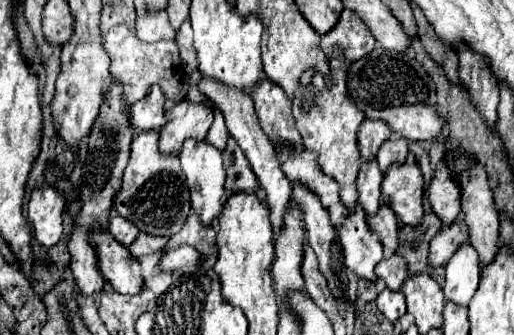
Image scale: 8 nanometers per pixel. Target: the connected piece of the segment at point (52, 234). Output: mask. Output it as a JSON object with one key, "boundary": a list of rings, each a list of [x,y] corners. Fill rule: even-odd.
{"boundary":[[[44,185],[32,191],[28,201],[28,219],[34,229],[34,239],[40,245],[52,247],[58,243],[62,235],[62,211],[64,199],[54,187]]]}

